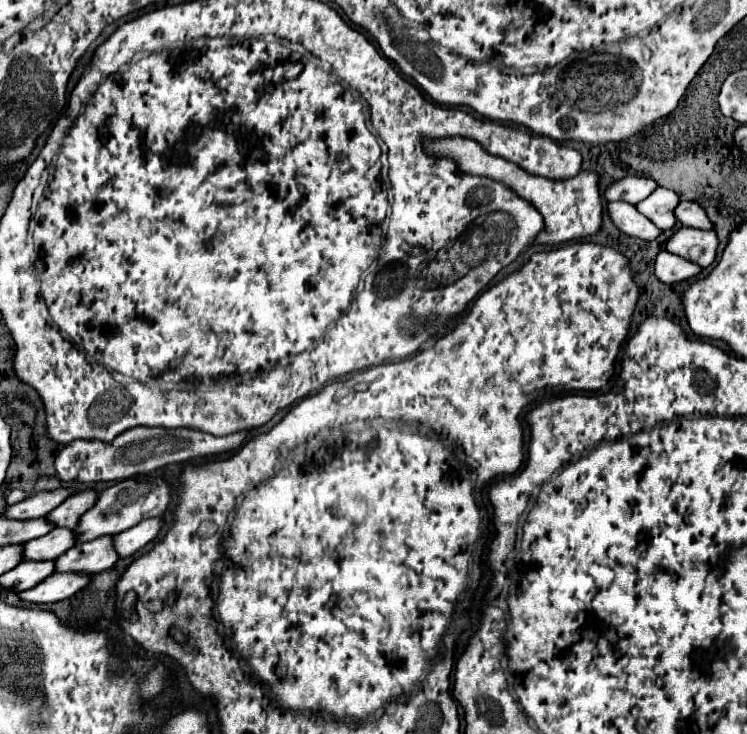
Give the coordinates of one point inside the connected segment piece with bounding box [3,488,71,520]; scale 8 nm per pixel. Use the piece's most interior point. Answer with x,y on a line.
38,505

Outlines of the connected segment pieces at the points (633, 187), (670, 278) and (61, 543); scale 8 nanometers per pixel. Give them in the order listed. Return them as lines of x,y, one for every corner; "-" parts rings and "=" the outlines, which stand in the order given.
627,176
621,180
611,182
605,188
605,198
609,202
613,200
625,200
629,204
637,204
643,198
647,198
653,190
657,188
657,182
651,178
643,178
643,176
=
661,250
655,258
655,276
665,284
675,284
683,280
691,280
697,276
701,268
681,256
675,256
667,250
=
53,528
49,534
23,544
23,560
53,560
75,544
73,530

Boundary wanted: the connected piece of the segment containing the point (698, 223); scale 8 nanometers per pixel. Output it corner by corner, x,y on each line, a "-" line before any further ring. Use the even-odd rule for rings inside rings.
679,202
679,206
675,208
675,216
683,226
691,226
699,230
713,228
705,210
697,202

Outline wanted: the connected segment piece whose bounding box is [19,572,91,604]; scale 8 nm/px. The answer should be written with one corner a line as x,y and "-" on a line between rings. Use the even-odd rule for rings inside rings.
73,572
51,574
35,588
21,592
19,598
23,602
31,602
31,604
53,604
53,602
73,596
83,586
87,586
89,580
91,580
91,576
87,576
87,574
73,574

